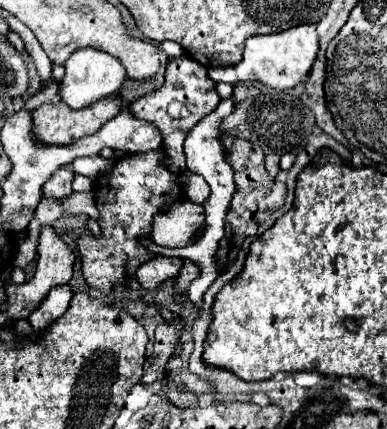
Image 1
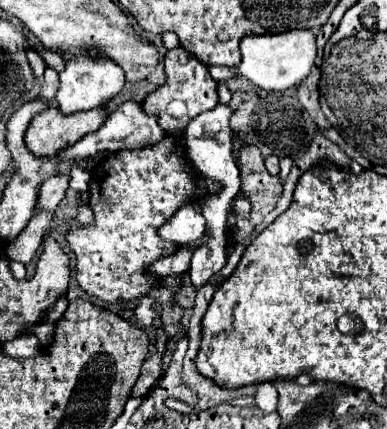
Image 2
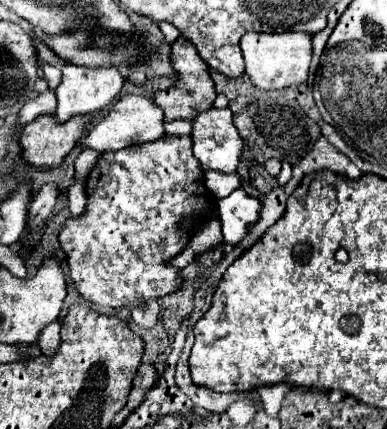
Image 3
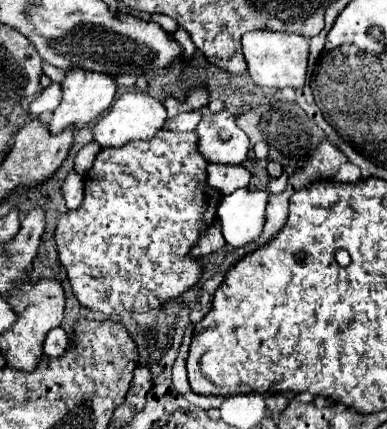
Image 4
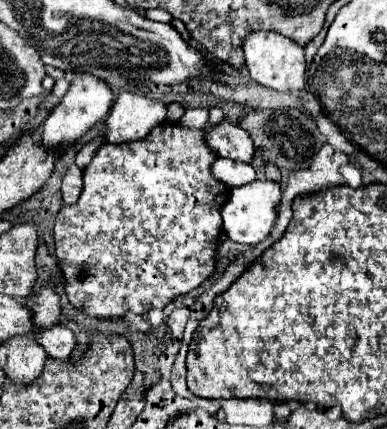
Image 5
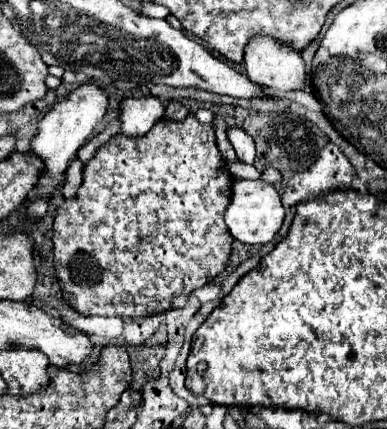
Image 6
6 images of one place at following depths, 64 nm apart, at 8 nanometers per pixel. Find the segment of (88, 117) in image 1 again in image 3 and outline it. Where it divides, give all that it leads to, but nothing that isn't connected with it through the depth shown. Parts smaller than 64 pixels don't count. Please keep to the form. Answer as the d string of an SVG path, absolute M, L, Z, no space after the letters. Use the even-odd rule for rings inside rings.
M38 116L22 128L20 160L28 166L50 170L62 164L68 152L76 146L88 120L68 120L68 124L54 124L52 116Z

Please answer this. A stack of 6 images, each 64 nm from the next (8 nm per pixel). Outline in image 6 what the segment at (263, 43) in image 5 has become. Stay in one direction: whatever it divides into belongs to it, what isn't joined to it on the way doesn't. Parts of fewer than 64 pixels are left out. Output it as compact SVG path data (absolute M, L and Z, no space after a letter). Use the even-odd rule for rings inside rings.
M264 36L250 40L244 50L244 64L248 78L256 80L256 84L268 86L276 94L300 90L306 84L300 52L284 48L278 40L268 40Z

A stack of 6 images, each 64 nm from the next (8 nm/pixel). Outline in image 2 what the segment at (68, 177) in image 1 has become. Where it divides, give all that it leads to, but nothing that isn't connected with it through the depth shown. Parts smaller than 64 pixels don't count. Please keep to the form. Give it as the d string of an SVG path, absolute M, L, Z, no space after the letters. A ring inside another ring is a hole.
M58 174L52 176L48 180L44 180L40 184L38 190L38 200L36 200L36 210L46 210L46 212L54 212L58 202L64 198L64 192L68 190L68 176Z

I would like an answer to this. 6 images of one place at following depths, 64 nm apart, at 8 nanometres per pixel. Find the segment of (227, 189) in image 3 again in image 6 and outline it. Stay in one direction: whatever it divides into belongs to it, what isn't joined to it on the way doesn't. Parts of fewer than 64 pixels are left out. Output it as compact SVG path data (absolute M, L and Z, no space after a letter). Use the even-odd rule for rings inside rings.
M238 162L238 164L226 164L226 168L228 168L228 172L230 172L230 176L234 180L240 180L240 178L244 178L244 180L248 180L248 178L250 180L260 180L260 172L250 164Z

